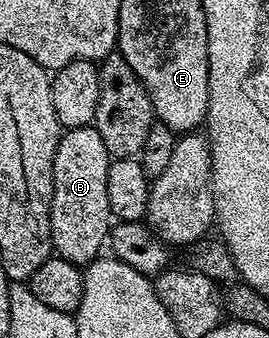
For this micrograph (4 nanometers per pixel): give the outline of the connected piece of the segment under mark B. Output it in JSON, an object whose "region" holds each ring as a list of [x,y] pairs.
{"region":[[[93,125],[62,132],[53,160],[53,198],[49,212],[51,239],[53,253],[78,267],[97,260],[107,245],[113,217],[107,203],[107,171],[110,160],[107,147],[103,147],[103,135],[99,135]]]}

